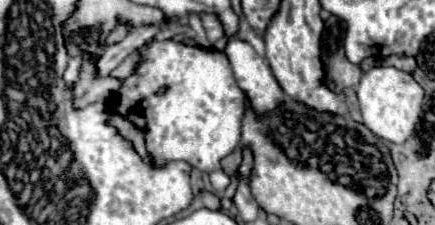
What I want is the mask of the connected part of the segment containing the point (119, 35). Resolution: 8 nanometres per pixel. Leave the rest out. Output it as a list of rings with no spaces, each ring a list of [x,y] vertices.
[[[119,22],[119,24],[109,32],[109,36],[103,40],[103,46],[113,46],[113,44],[125,40],[125,36],[127,36],[129,32],[131,32],[131,26],[129,26],[127,22]]]

